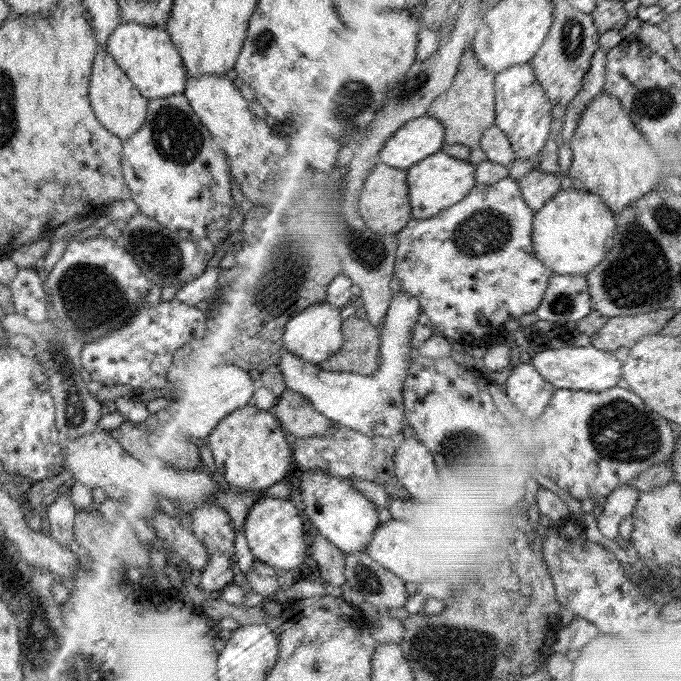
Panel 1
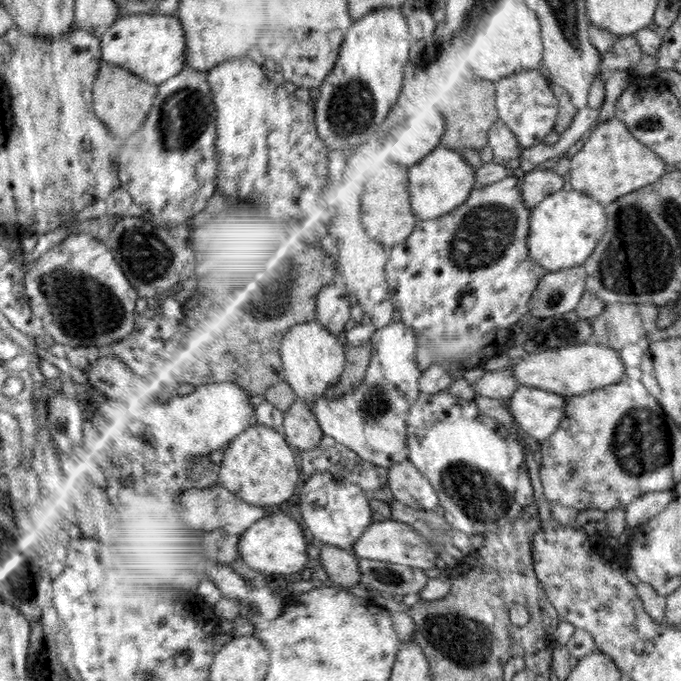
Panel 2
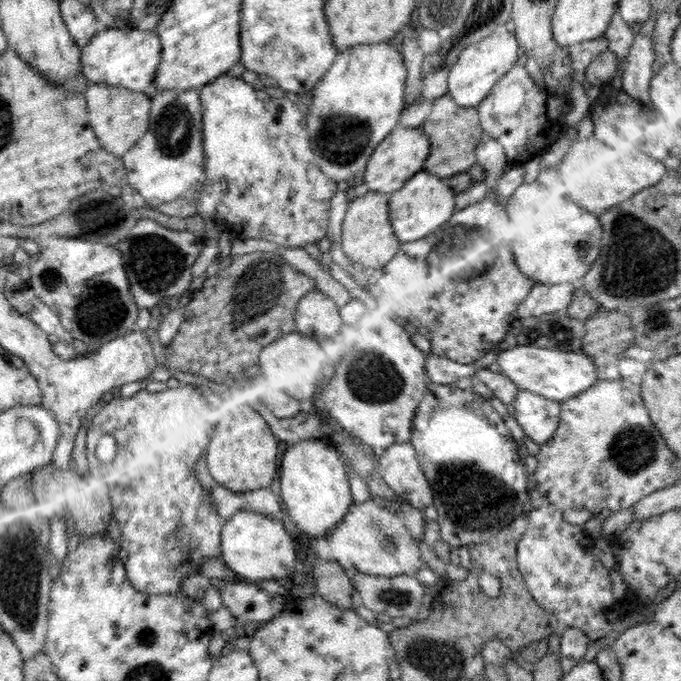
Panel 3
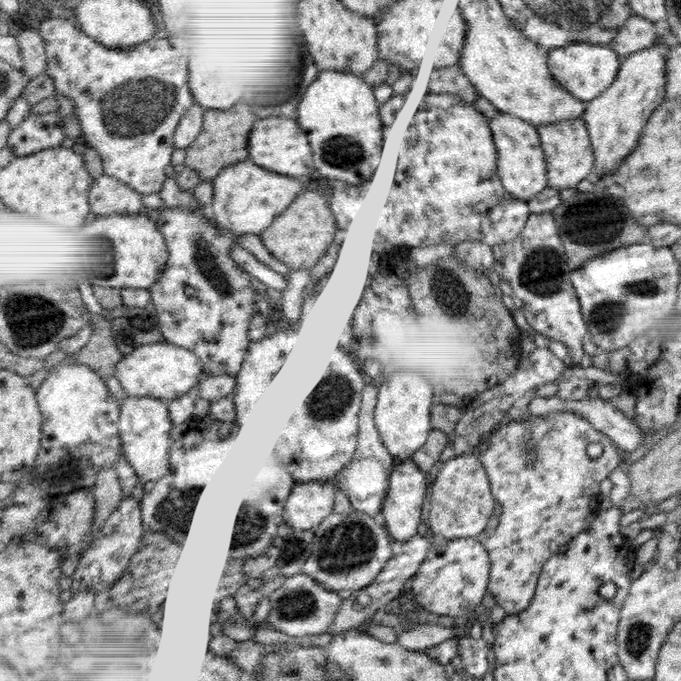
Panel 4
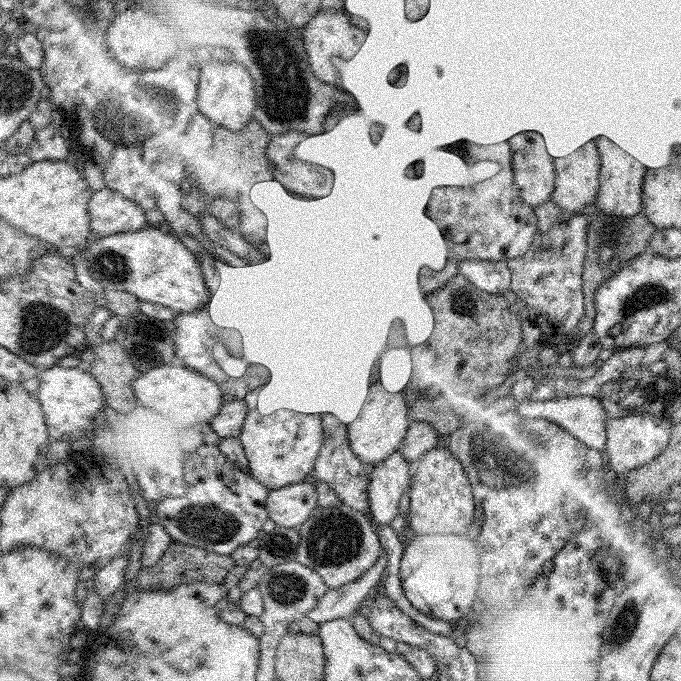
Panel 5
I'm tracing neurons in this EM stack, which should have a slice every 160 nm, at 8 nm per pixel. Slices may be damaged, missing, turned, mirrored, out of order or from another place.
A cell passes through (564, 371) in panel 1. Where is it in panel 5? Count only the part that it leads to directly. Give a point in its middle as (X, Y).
(182, 397)

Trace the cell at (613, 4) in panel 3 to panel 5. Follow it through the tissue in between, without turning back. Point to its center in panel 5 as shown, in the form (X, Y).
(140, 41)

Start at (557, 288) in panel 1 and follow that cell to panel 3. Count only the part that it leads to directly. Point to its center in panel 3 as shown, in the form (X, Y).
(546, 299)

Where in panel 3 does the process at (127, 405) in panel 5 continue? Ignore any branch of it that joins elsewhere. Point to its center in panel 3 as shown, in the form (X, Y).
(609, 334)

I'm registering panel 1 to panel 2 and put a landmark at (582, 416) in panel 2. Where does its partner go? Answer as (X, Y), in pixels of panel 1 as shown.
(566, 409)

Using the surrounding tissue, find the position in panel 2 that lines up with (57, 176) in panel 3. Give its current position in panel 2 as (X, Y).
(56, 181)

